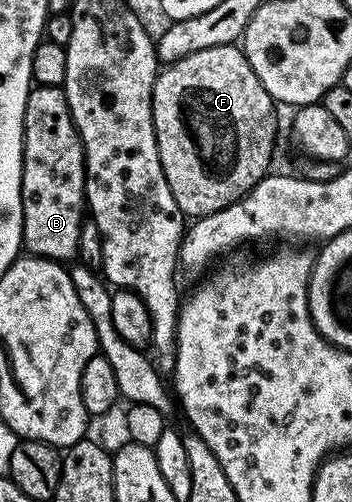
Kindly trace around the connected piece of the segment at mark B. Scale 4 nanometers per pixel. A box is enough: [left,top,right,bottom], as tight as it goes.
[22,85,87,263]

